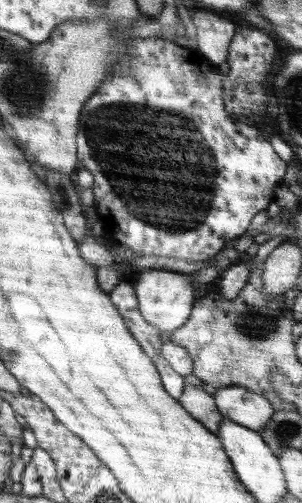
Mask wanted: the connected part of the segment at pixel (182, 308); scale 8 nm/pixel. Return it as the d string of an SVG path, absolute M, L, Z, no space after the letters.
M161 270L141 274L141 278L137 280L136 296L140 313L145 320L161 332L167 333L179 329L188 321L192 315L191 308L194 308L193 302L195 302L193 286L187 276L175 274L175 272L161 272Z

